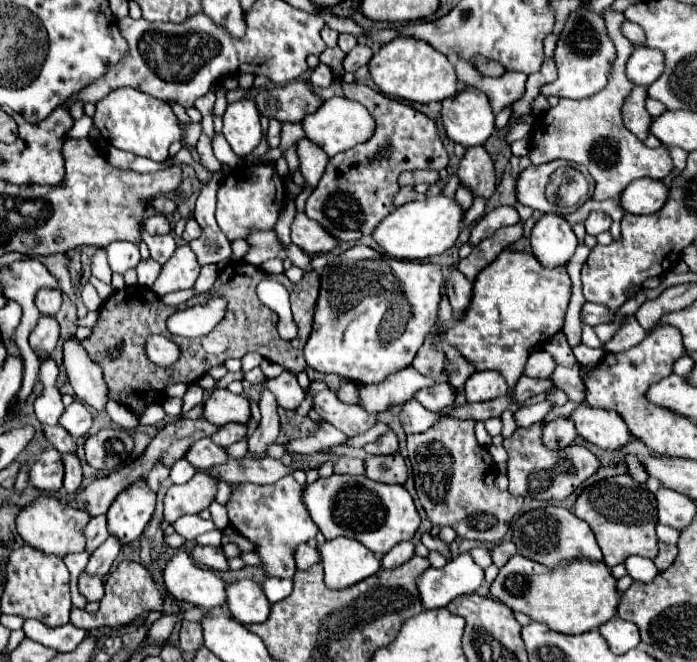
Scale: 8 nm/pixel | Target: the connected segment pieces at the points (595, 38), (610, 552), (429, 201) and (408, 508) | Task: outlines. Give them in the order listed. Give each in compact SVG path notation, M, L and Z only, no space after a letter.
M591 1L581 3L575 11L569 13L565 27L557 39L553 57L557 63L559 77L541 89L543 95L587 99L607 85L607 79L611 75L611 63L615 61L615 45L607 33L605 17L601 13L589 11L589 3Z
M617 475L603 479L577 497L573 513L587 521L593 529L597 543L603 551L605 565L615 567L623 563L631 555L641 555L647 559L655 559L659 553L659 539L655 535L657 527L657 507L655 495L647 489L645 483L637 483L629 475Z
M435 195L427 197L425 201L411 201L393 209L391 215L387 215L387 219L383 219L379 227L375 227L371 237L395 259L425 259L447 251L455 243L461 231L461 219L463 211L455 199Z
M333 473L331 477L319 477L315 483L309 483L303 487L303 503L313 523L319 527L319 531L325 535L327 541L335 537L351 537L363 543L369 551L381 553L381 555L385 555L397 543L409 541L419 527L419 513L407 489L403 485L387 485L387 483L373 481L367 475L335 475Z

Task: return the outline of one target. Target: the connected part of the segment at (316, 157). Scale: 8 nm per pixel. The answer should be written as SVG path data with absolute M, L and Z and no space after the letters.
M305 137L295 141L295 149L297 149L299 161L301 161L301 173L305 179L305 189L315 189L323 171L325 171L329 157L325 151L319 151L319 147L315 147L315 143L311 143Z

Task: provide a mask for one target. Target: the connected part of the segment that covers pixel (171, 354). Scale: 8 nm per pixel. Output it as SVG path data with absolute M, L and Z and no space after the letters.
M151 335L147 339L147 357L155 361L155 365L169 367L169 363L175 363L179 359L179 349L171 339L163 335Z

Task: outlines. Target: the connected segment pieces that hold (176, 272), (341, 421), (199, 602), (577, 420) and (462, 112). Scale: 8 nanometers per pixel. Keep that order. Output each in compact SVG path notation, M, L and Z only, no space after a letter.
M181 245L175 255L163 265L161 275L153 283L153 291L163 297L171 291L181 291L181 289L191 289L199 277L199 263L195 259L195 253L191 251L189 245Z
M325 389L325 391L321 391L321 393L315 395L313 409L327 423L331 423L333 427L341 429L349 437L361 435L361 433L369 431L377 423L377 419L373 417L373 413L367 413L367 411L359 409L357 405L347 405L347 403L339 401L337 395L331 389Z
M177 551L165 571L163 581L167 591L201 609L213 609L225 605L225 581L211 569L199 567L185 551Z
M579 405L569 419L575 423L577 435L601 449L619 449L629 439L631 433L623 419L611 411L599 411L589 405Z
M477 89L459 91L453 101L441 103L441 119L447 137L463 147L483 145L495 131L495 115L483 93Z

